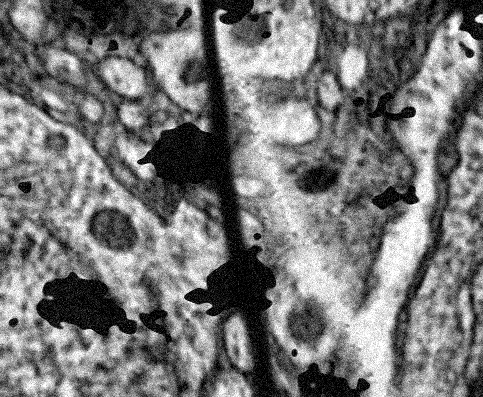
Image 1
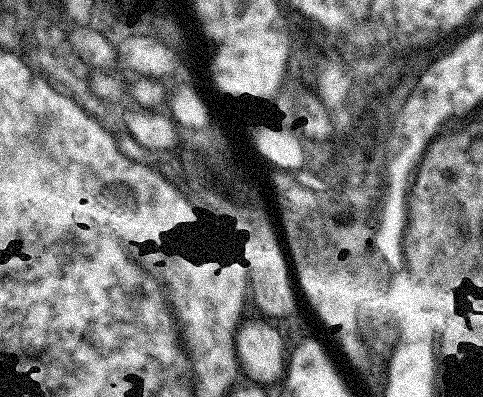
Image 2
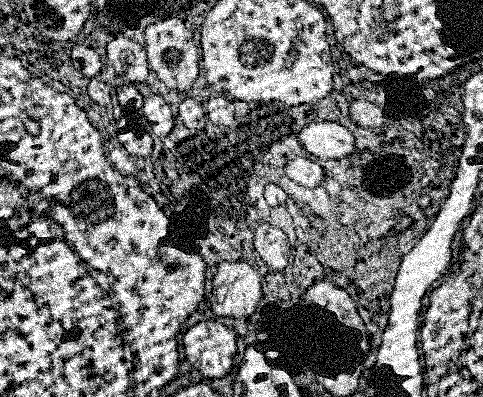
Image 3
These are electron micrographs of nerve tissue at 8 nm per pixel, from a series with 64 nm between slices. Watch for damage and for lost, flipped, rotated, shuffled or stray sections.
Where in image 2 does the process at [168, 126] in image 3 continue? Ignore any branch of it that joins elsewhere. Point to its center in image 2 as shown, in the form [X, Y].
[188, 107]

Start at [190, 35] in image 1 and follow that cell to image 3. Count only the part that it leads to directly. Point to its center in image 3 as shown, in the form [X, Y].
[169, 48]

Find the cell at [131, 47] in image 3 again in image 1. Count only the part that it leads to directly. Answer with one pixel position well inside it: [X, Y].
[118, 73]

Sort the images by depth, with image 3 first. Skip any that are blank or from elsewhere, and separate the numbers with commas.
3, 2, 1

